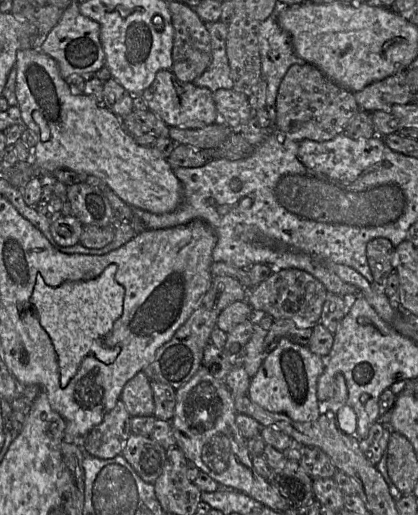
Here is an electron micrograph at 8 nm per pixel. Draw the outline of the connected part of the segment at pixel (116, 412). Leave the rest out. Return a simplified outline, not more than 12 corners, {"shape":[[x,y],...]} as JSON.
{"shape":[[121,400],[82,440],[86,454],[121,455],[132,434]]}

